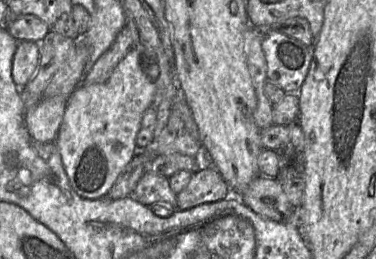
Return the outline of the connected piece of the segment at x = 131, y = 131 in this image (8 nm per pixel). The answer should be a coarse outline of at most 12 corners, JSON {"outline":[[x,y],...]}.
{"outline":[[131,48],[68,97],[55,144],[72,189],[107,197],[155,83]]}

